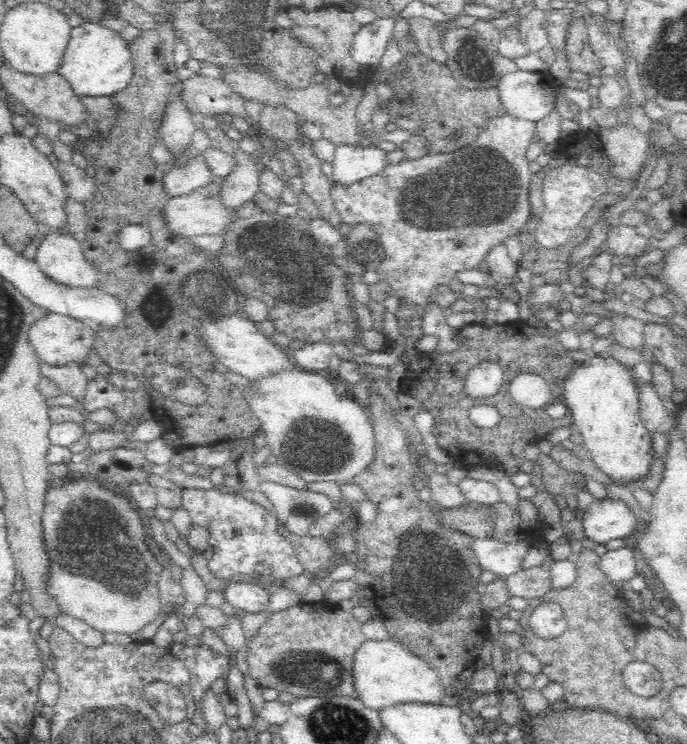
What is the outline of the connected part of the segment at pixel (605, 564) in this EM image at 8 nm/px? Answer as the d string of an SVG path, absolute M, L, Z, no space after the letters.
M633 546L610 550L602 554L599 568L606 578L612 582L627 582L638 575L637 562L633 554Z

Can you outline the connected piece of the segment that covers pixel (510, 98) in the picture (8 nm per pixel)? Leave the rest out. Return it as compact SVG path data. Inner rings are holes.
M543 72L504 74L496 87L503 104L502 111L510 116L538 122L557 106L556 96L559 82Z

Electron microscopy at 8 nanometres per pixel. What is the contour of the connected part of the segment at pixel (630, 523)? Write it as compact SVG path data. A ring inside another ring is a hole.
M605 497L602 500L594 499L594 502L590 504L590 508L584 513L584 517L580 521L582 522L584 535L596 545L605 545L610 540L630 539L630 535L636 532L641 525L626 503L621 500L610 499L609 497Z

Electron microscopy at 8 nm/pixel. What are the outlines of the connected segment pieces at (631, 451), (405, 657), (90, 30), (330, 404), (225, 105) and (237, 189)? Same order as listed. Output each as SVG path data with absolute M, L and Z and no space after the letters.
M606 354L605 358L594 357L590 362L578 363L562 383L562 397L563 404L570 408L574 431L582 434L587 457L616 484L642 488L654 462L653 437L638 412L638 395L630 381L631 369Z
M391 638L362 642L354 652L351 676L356 698L377 711L398 702L442 702L445 698L436 672Z
M83 21L71 31L57 73L65 79L76 96L112 97L127 88L133 76L132 55L127 44L114 30Z
M288 366L280 368L280 370L271 371L270 374L259 375L258 378L251 379L250 388L241 386L242 398L246 401L246 405L250 407L250 412L254 413L254 417L258 418L259 430L264 432L264 441L268 444L272 456L276 456L278 465L286 468L286 470L295 473L299 478L308 482L352 482L353 478L362 473L366 469L366 464L372 462L374 458L374 433L373 424L371 423L369 413L365 406L360 404L351 396L339 396L334 391L334 380L326 379L314 371L307 371L298 367Z
M193 75L185 81L182 100L188 110L198 119L205 116L228 113L248 120L250 131L256 136L262 134L257 124L252 124L244 107L244 99L231 92L220 78Z
M241 149L233 155L233 158L238 160L238 168L234 169L220 184L218 201L220 201L222 207L232 209L232 211L236 212L246 200L250 200L259 191L258 176L263 164L244 153Z

